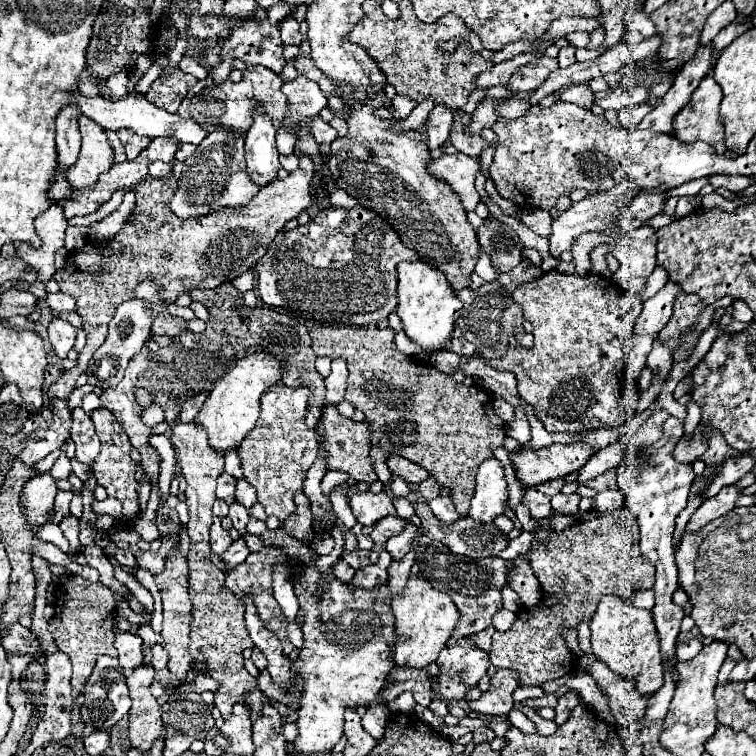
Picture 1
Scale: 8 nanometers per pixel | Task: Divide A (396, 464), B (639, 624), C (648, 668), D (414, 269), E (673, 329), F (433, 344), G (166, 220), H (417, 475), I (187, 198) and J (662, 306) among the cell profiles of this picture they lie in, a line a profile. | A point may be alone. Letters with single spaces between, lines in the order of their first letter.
A H
B C
D F
E
G
I
J

